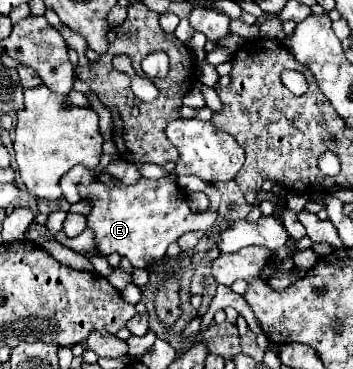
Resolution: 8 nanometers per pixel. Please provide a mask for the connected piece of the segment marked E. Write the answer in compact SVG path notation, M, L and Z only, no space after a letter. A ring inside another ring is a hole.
M174 172L160 180L138 178L132 186L118 180L112 184L96 180L90 186L78 186L78 192L80 198L92 206L86 216L86 226L94 230L94 242L100 254L108 256L116 252L128 258L134 268L144 268L148 262L164 258L166 248L186 232L208 232L218 218L214 212L200 214L188 208L186 194L180 192Z

